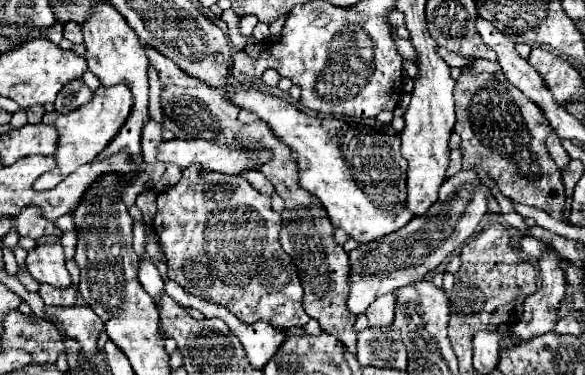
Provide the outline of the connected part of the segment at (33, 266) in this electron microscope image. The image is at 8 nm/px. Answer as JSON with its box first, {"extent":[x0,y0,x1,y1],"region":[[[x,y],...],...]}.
{"extent":[28,244,72,288],"region":[[[44,244],[28,252],[28,272],[42,284],[54,288],[68,288],[72,284],[70,274],[64,266],[64,250],[60,244]]]}

